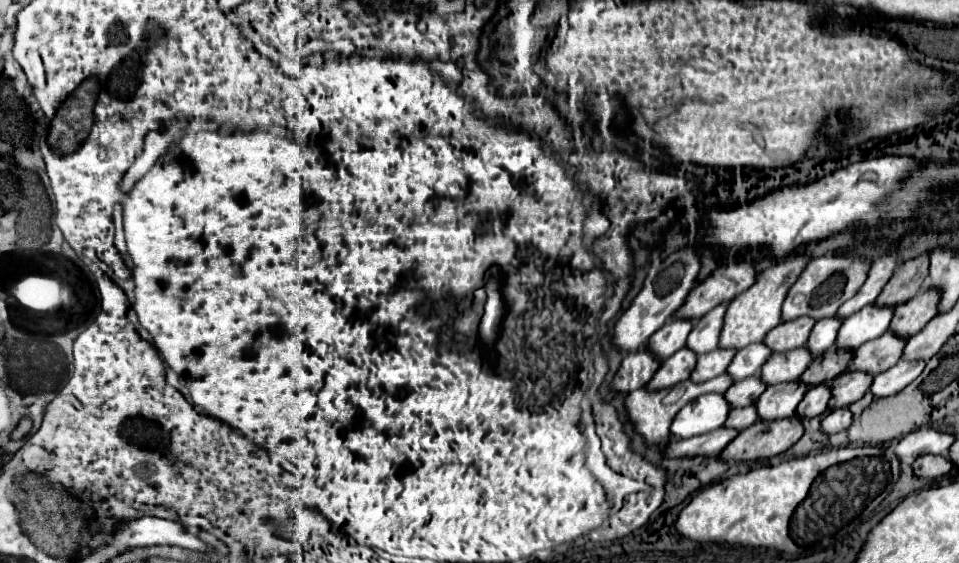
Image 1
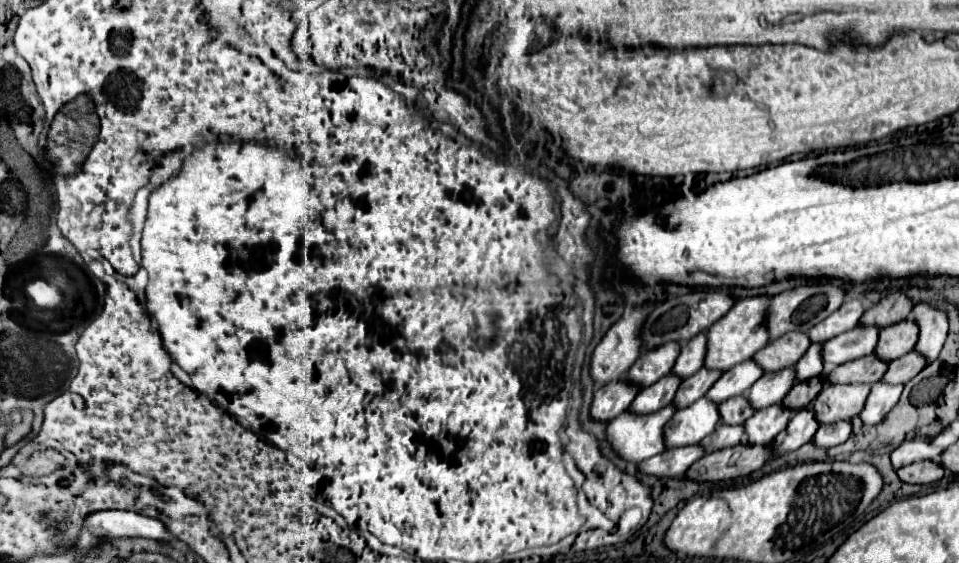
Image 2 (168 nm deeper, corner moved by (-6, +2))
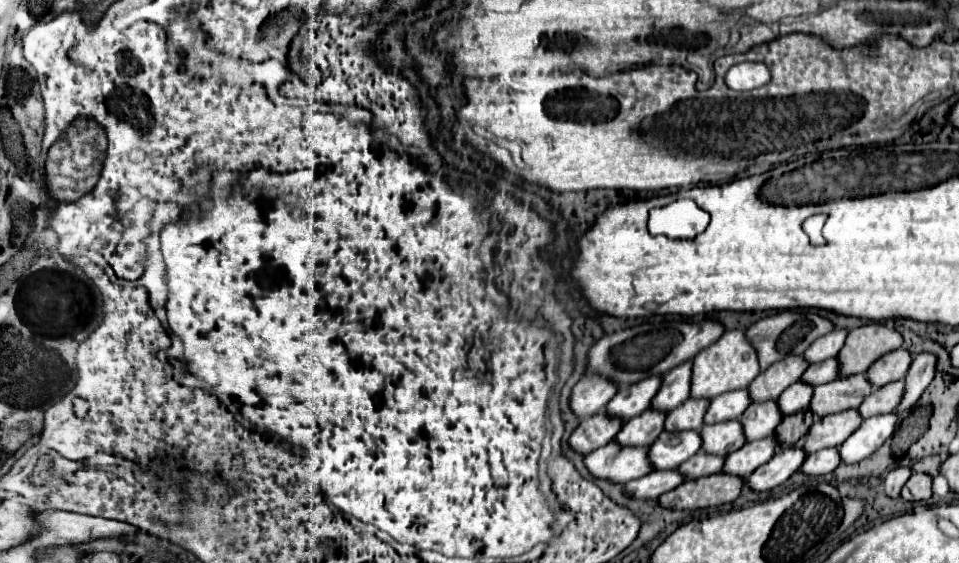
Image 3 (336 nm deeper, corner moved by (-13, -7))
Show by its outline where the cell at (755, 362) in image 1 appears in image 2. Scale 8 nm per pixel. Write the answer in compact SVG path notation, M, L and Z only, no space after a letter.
M747 360L731 370L727 370L725 374L721 374L721 378L713 384L713 388L709 388L707 398L713 404L721 404L727 398L733 396L743 396L749 392L749 388L763 376L763 370L753 362Z

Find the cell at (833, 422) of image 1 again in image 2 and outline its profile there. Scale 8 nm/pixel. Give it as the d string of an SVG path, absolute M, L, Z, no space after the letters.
M837 422L837 424L823 424L819 426L817 434L813 436L813 444L819 448L833 448L843 444L851 436L851 422Z

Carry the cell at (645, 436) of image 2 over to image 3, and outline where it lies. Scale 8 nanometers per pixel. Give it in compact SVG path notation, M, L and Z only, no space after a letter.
M610 441L608 445L588 453L584 463L594 477L624 485L626 481L654 471L648 451L650 447L622 447L620 443Z

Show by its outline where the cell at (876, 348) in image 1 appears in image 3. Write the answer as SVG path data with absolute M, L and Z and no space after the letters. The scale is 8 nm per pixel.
M864 373L852 377L840 377L836 381L814 387L814 397L810 401L810 411L818 417L838 413L844 409L858 409L860 403L870 395L872 383Z

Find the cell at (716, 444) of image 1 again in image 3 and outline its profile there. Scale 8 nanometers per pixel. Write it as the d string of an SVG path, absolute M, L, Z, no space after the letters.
M670 469L670 471L652 471L640 479L628 481L626 493L632 497L640 497L640 499L658 499L660 495L676 489L680 483L684 483L684 475L678 469Z

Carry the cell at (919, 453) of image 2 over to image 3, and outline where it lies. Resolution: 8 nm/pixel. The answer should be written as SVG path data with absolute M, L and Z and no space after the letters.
M896 467L896 469L892 469L886 475L886 479L884 479L884 491L886 491L886 495L898 497L900 489L910 479L910 475L912 475L912 467Z

